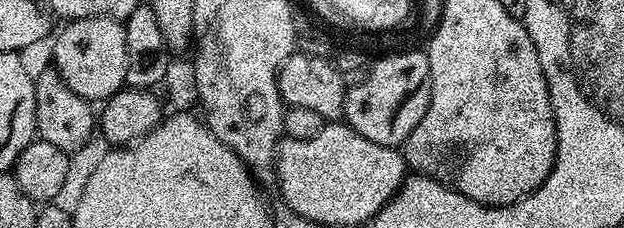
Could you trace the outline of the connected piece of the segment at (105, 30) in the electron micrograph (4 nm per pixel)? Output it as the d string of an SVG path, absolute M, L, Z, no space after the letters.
M76 18L65 23L66 26L53 39L53 69L60 72L64 84L76 92L76 96L86 98L92 104L111 98L126 86L126 28L119 19Z

